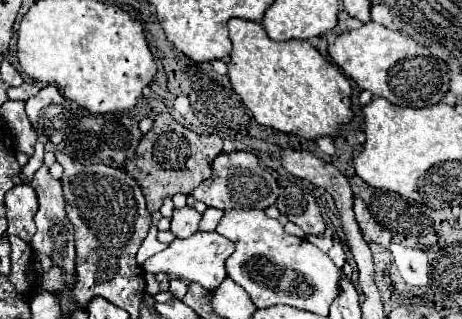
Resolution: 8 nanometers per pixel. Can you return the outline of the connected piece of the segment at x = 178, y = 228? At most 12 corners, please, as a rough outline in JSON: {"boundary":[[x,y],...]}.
{"boundary":[[195,208],[173,212],[171,232],[189,238],[197,232],[201,214]]}

